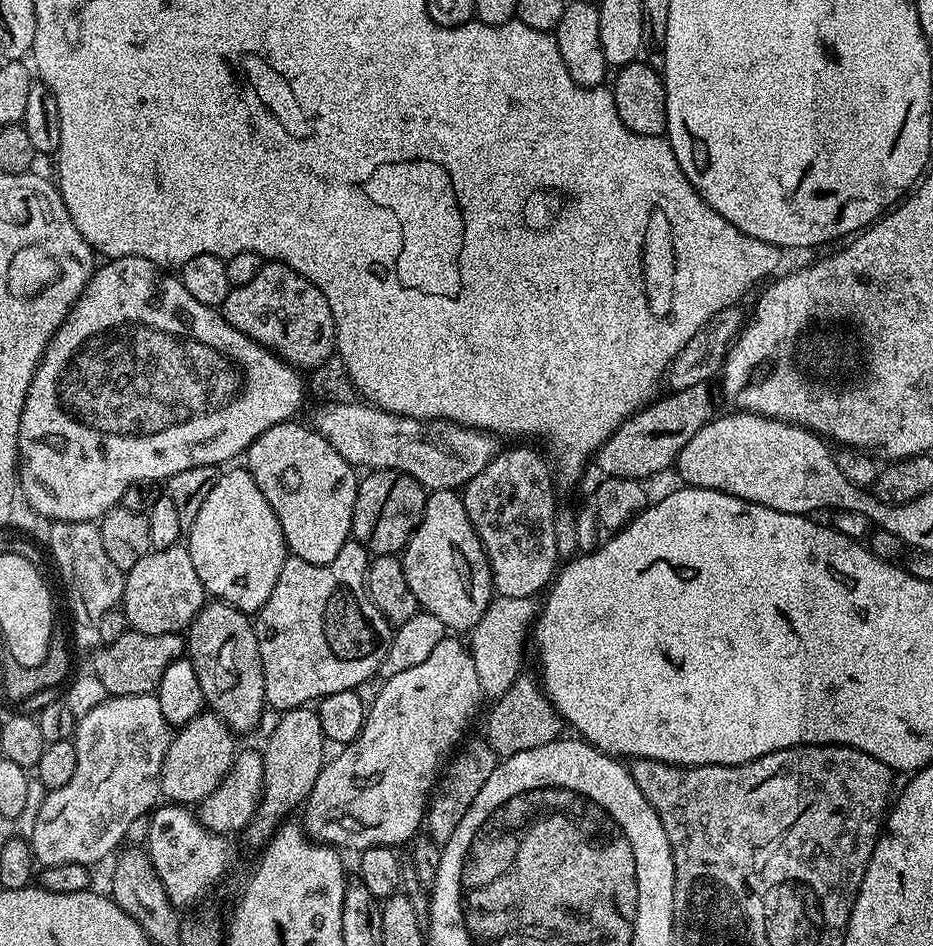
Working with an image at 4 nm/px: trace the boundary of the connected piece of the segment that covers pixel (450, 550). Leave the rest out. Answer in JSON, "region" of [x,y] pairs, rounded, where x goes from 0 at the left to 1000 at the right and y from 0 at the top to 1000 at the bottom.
{"region":[[[468,516],[459,520],[452,552],[448,552],[432,581],[431,595],[447,640],[465,649],[465,653],[486,669],[501,669],[514,656],[529,633],[523,588],[499,543],[492,519]]]}

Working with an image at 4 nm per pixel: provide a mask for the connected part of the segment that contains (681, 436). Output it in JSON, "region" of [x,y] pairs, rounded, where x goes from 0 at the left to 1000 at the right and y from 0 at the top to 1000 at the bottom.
{"region":[[[749,406],[748,408],[740,408],[730,414],[716,414],[706,421],[700,422],[699,426],[687,431],[672,444],[662,450],[662,455],[658,455],[656,462],[639,477],[638,489],[643,489],[644,500],[647,503],[657,503],[658,505],[675,505],[676,507],[693,508],[693,503],[703,503],[706,499],[712,499],[723,492],[727,480],[731,476],[731,471],[735,471],[735,467],[740,467],[740,463],[744,463],[744,459],[748,459],[748,455],[752,455],[752,450],[764,443],[763,436],[763,414],[759,406]]]}

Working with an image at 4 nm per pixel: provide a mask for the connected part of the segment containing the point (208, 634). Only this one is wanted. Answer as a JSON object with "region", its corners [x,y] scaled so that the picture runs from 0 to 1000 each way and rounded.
{"region":[[[233,634],[220,637],[200,665],[199,691],[212,714],[222,747],[250,775],[275,771],[286,740],[280,689],[277,687],[275,670],[269,652],[244,637]]]}

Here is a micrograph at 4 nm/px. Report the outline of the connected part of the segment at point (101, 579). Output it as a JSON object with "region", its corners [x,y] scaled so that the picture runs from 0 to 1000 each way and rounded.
{"region":[[[61,550],[51,562],[51,579],[54,588],[64,593],[66,605],[63,612],[69,614],[73,625],[73,634],[77,643],[86,651],[95,651],[99,658],[109,653],[120,643],[129,643],[133,633],[134,605],[126,603],[122,594],[109,578],[109,564],[106,557],[98,550],[88,552],[71,552]]]}

